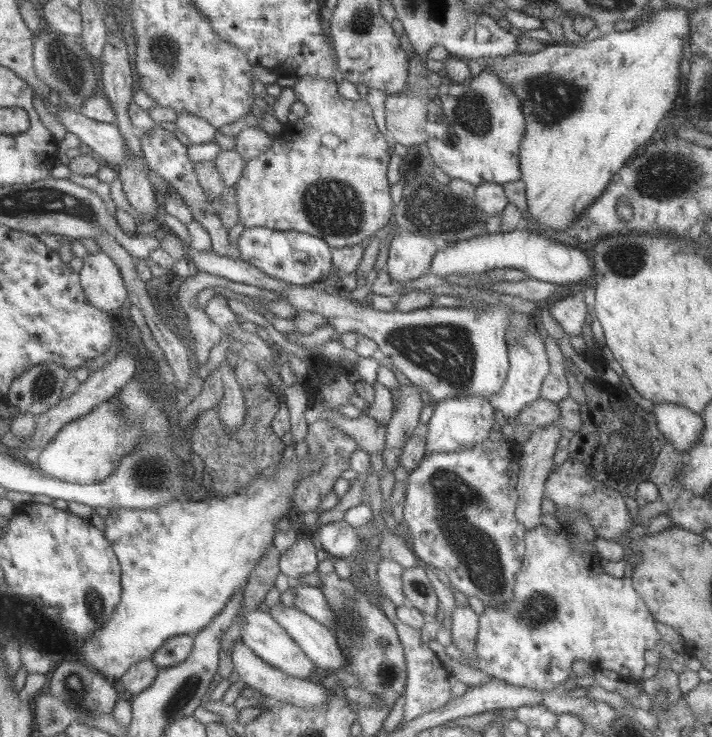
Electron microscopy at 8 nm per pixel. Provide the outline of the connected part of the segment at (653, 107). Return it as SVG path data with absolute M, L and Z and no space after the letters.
M665 5L662 9L651 11L647 18L639 25L633 26L629 30L613 31L609 34L602 34L601 37L590 41L581 40L576 44L559 43L549 44L543 49L528 53L509 54L505 57L483 58L485 65L482 69L493 71L517 95L523 107L525 117L525 134L520 142L520 171L521 180L525 184L525 197L527 211L531 215L531 221L537 221L537 225L543 224L545 229L556 232L564 232L569 224L580 218L587 206L591 205L594 198L608 186L609 179L616 174L617 171L626 163L629 156L633 152L639 150L639 146L644 146L651 141L653 132L657 130L657 124L673 107L673 100L677 96L679 90L679 65L681 60L681 52L683 52L683 42L685 42L685 34L689 33L691 11L681 6Z

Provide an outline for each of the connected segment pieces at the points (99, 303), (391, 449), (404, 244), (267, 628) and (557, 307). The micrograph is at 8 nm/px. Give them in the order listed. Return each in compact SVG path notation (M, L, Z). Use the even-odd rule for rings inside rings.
M102 252L90 254L83 262L79 273L89 301L108 314L119 312L129 298L120 268Z
M412 382L401 387L401 401L397 413L393 413L386 428L387 444L383 448L383 460L386 468L393 472L400 466L401 455L413 431L420 425L421 410L425 406L423 389Z
M402 230L390 244L387 270L401 284L415 282L417 278L431 273L440 245L422 235Z
M266 608L249 611L244 618L243 631L245 644L255 651L258 658L265 659L268 664L302 680L306 680L315 672L317 666L313 663L313 659L309 658L301 648L300 643L289 634L288 630L285 630L284 626L281 626L281 623L273 618L273 615Z
M582 290L571 292L568 296L555 301L548 311L569 337L581 333L585 316L588 314Z

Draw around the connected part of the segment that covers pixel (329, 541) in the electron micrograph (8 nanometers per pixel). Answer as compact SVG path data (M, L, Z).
M341 520L322 525L317 529L321 547L334 558L347 558L358 550L360 535L358 529Z

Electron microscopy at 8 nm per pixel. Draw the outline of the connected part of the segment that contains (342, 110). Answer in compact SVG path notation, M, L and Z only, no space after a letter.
M298 77L293 86L299 101L309 108L309 115L297 120L289 130L275 137L267 153L246 164L245 173L235 185L239 223L245 229L269 228L305 232L325 240L332 248L361 244L385 228L394 217L393 198L389 196L388 135L377 128L373 110L365 99L348 100L341 96L337 80L321 77Z

